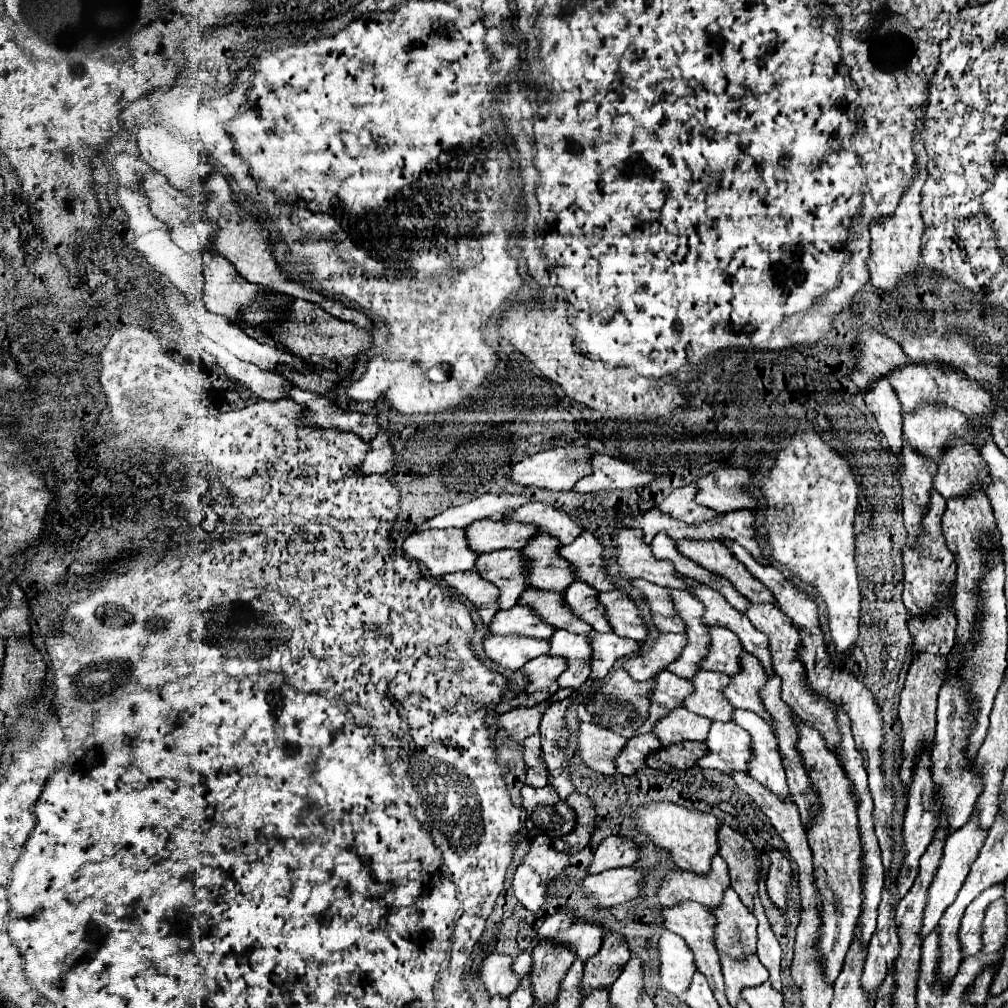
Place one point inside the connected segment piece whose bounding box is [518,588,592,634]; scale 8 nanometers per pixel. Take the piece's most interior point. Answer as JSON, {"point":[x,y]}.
{"point":[547,603]}

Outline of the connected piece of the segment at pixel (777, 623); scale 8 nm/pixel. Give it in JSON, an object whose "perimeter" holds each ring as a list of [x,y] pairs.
{"perimeter":[[[752,604],[746,616],[752,620],[752,624],[760,632],[768,634],[770,638],[774,672],[782,678],[782,700],[798,714],[798,718],[806,718],[810,726],[818,726],[818,732],[822,734],[826,746],[830,746],[830,752],[832,752],[834,742],[838,742],[838,724],[834,722],[834,706],[824,696],[812,694],[806,684],[806,668],[802,666],[802,660],[798,658],[798,630],[790,626],[790,618],[786,618],[786,614],[782,614],[774,604]]]}

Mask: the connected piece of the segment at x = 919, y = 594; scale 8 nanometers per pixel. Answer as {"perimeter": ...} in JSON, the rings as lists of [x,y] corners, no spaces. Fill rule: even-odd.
{"perimeter":[[[934,492],[930,508],[924,516],[922,534],[918,536],[918,546],[916,548],[906,546],[902,552],[902,560],[904,560],[904,594],[902,594],[902,598],[904,598],[908,618],[914,618],[914,614],[926,614],[926,610],[930,610],[930,606],[938,606],[938,602],[942,602],[942,594],[950,594],[950,590],[954,590],[956,558],[952,558],[954,552],[948,550],[946,540],[944,540],[944,532],[942,532],[944,510],[946,510],[946,500],[938,492]]]}

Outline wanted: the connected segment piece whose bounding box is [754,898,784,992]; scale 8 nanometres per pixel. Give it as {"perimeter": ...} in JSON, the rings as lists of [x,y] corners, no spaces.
{"perimeter":[[[754,898],[754,916],[758,918],[758,958],[768,968],[772,986],[782,992],[784,984],[780,980],[780,962],[782,962],[782,948],[778,938],[774,936],[770,922],[764,914],[764,908],[758,898]]]}

